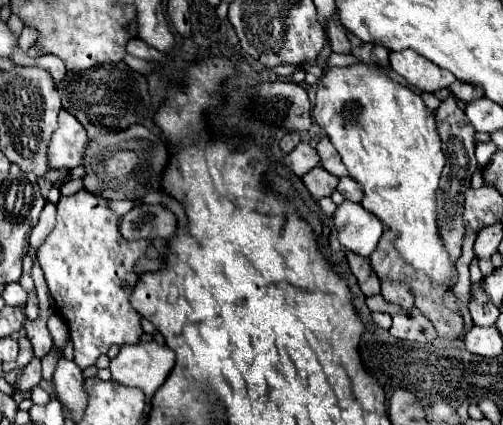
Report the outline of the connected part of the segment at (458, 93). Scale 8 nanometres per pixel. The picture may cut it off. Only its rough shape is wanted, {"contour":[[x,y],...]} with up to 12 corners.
{"contour":[[454,81],[450,91],[456,99],[470,103],[484,95],[484,89]]}

